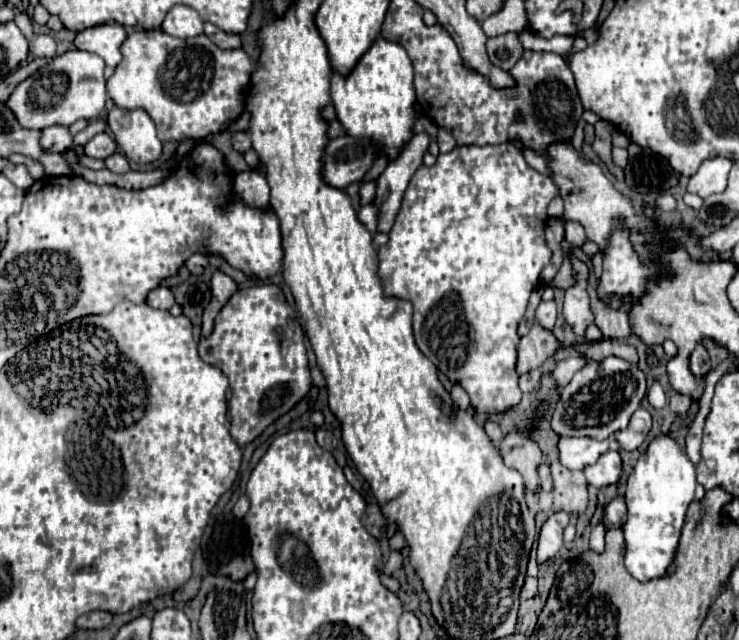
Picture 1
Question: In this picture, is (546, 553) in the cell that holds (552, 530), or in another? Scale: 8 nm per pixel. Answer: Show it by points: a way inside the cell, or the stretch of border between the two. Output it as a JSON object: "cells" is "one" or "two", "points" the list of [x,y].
{"cells":"one","points":[[555,542]]}

